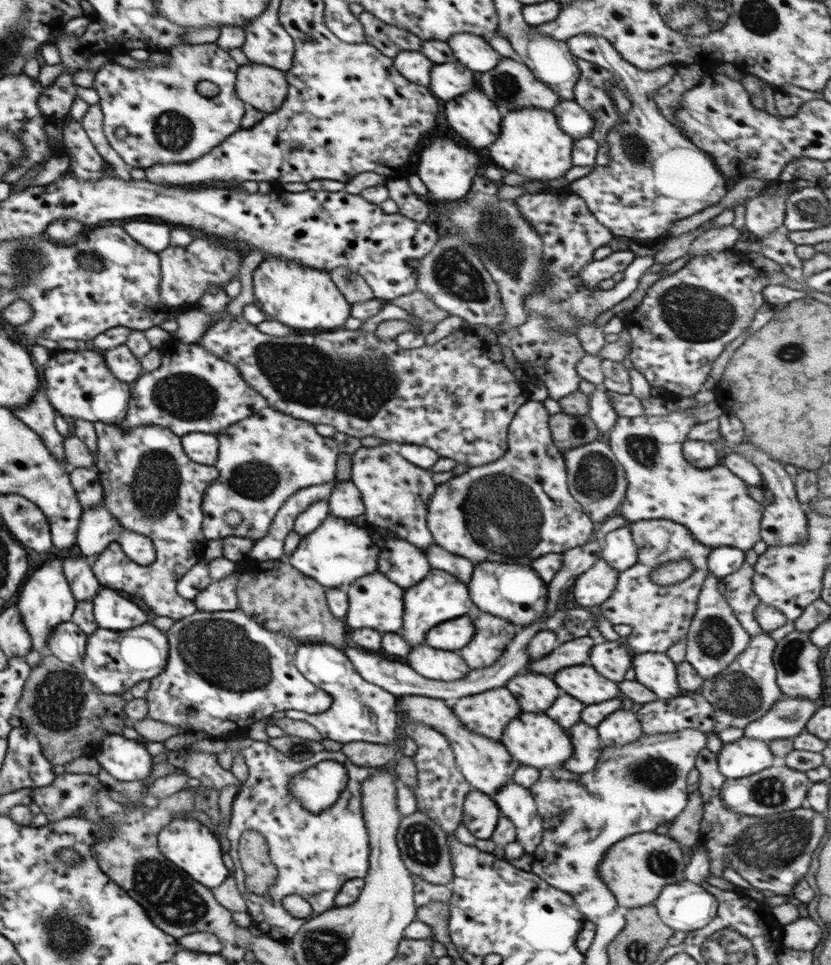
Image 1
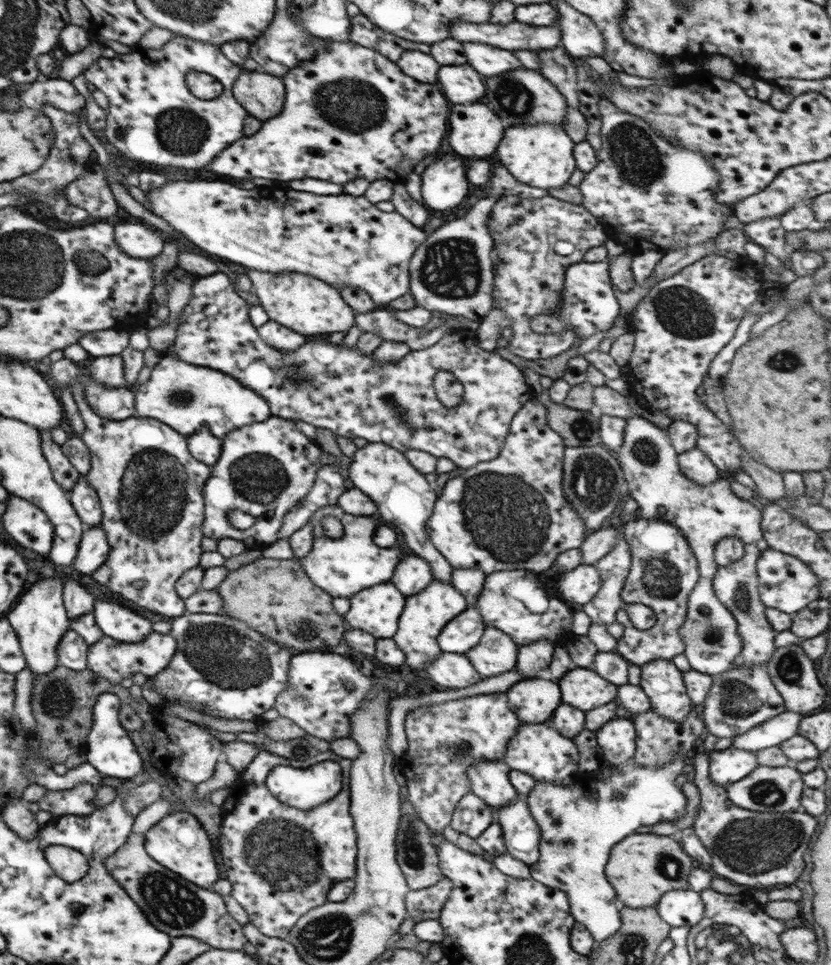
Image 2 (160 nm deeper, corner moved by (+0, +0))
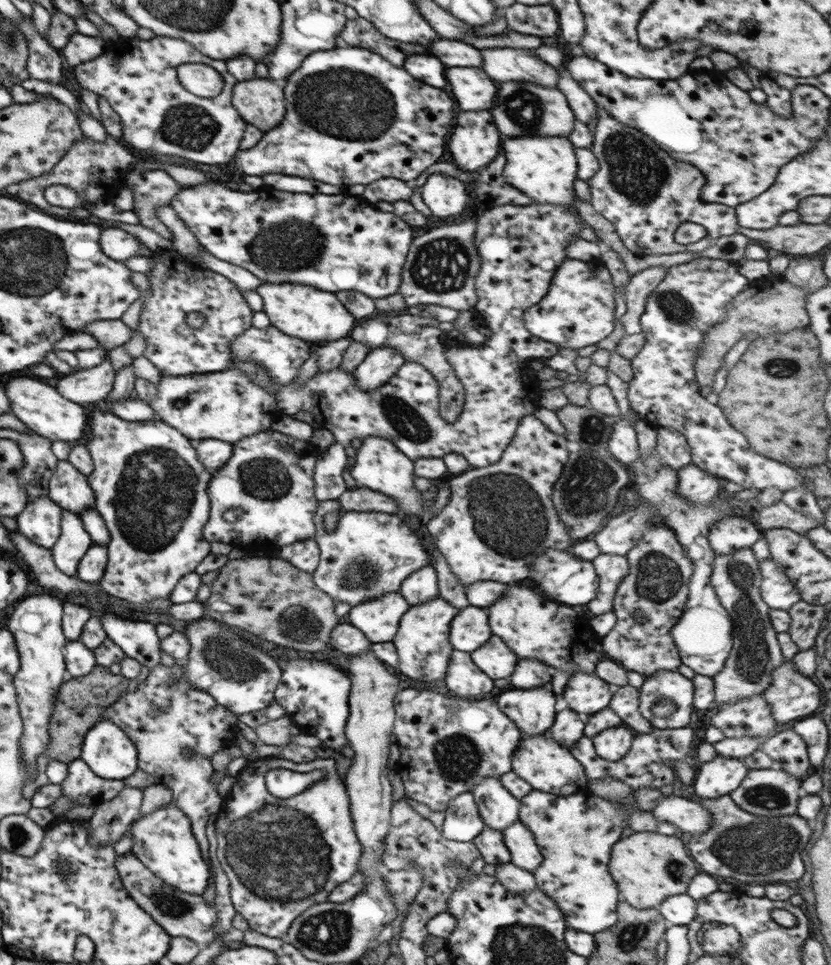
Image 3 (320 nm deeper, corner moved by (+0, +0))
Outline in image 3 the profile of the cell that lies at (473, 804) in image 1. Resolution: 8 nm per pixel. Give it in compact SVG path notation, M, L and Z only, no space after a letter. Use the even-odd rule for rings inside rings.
M470 792L449 800L440 826L441 837L455 842L469 843L485 829Z

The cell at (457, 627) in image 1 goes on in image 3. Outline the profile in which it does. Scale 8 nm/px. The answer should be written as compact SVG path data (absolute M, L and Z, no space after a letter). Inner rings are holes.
M473 605L462 608L449 624L448 641L452 650L473 652L490 636L486 609Z

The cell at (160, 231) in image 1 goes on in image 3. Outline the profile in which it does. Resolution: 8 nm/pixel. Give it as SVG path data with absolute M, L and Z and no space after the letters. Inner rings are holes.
M106 224L101 227L98 243L105 256L121 262L131 256L138 256L138 246L141 244L133 235Z

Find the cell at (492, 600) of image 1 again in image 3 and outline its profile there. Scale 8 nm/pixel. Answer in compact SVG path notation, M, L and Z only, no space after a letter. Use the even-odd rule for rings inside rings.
M507 584L507 591L486 609L486 613L491 633L499 636L517 658L551 664L551 671L561 670L568 679L577 671L594 674L595 665L605 657L601 640L591 632L583 615L576 614L570 606L547 602L525 586Z

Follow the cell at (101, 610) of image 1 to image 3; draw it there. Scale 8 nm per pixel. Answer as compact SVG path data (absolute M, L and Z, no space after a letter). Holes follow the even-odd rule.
M103 612L99 622L106 637L124 652L125 657L134 658L140 665L146 666L148 671L159 664L160 638L153 624L127 621L110 612Z

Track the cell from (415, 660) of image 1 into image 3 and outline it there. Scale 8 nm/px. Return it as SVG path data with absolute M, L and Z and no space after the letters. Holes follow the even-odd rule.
M452 650L447 663L442 684L451 690L455 697L474 699L491 692L492 680L475 668L469 660L469 654L458 650Z

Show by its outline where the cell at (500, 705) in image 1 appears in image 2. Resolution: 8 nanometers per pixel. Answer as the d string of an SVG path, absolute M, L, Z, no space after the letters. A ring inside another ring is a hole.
M505 693L421 705L406 713L407 748L396 768L406 782L404 797L431 832L443 832L457 801L470 792L467 769L480 760L502 760L509 739L521 723L509 710Z

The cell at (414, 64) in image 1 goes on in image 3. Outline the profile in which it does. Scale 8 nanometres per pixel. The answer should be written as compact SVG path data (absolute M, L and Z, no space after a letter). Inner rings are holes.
M423 54L406 56L402 68L415 80L421 80L421 82L433 86L433 88L443 88L445 86L443 64L433 56L423 56Z

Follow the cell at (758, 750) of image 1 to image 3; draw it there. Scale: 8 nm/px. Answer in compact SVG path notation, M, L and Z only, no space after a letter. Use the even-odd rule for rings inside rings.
M716 756L711 761L701 763L695 779L693 792L701 798L717 798L729 794L739 786L748 768L741 759Z

